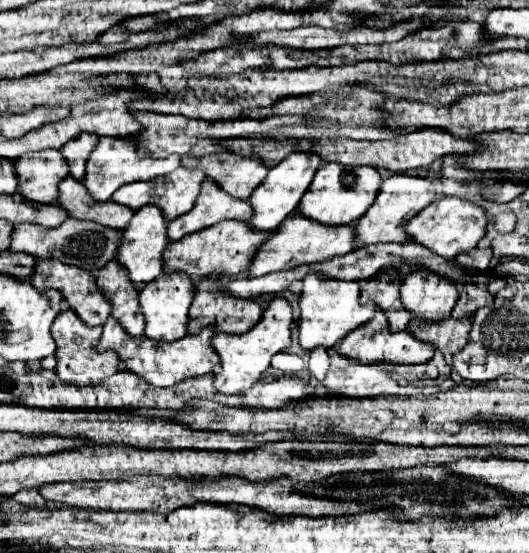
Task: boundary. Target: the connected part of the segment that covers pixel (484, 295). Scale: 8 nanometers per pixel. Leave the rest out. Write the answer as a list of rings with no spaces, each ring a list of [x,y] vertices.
[[[462,284],[460,286],[460,298],[452,310],[454,318],[462,318],[462,316],[472,316],[478,308],[482,306],[492,306],[492,294],[478,286],[478,284]]]

